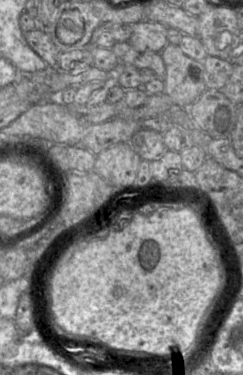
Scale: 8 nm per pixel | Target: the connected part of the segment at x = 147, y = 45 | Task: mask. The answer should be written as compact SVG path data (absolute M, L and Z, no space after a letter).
M142 20L132 25L132 35L129 39L139 53L161 52L168 44L168 27L159 22Z

